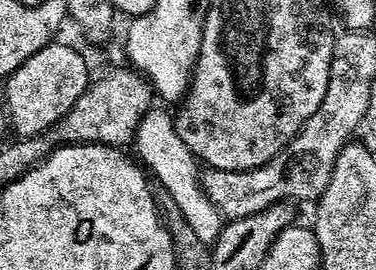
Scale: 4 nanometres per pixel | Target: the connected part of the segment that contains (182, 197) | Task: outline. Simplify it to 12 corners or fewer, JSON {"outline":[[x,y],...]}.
{"outline":[[174,114],[137,124],[144,168],[171,191],[195,235],[212,246],[223,218],[202,186]]}

